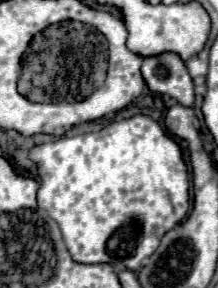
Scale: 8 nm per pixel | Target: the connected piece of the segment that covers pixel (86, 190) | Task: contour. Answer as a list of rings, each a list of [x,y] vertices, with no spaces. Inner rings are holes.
[[[148,116],[116,120],[98,132],[64,136],[56,142],[34,146],[30,158],[38,164],[40,174],[38,206],[58,222],[66,248],[76,262],[106,262],[118,270],[136,272],[142,266],[142,260],[158,248],[162,234],[170,230],[170,226],[176,226],[188,212],[190,184],[182,150],[168,132]]]

